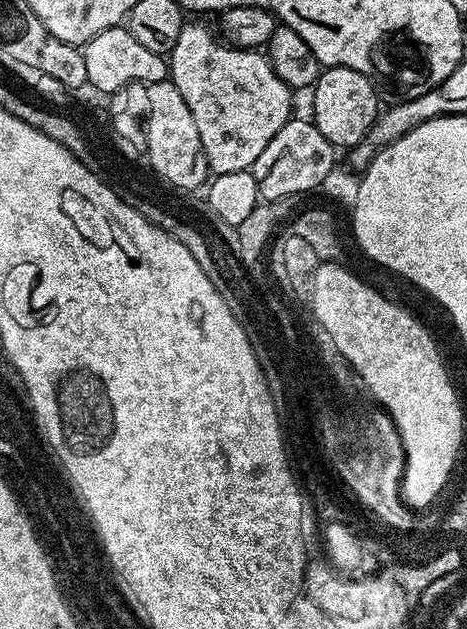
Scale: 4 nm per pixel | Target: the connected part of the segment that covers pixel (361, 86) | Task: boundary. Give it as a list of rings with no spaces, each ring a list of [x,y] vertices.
[[[329,66],[321,69],[320,78],[311,87],[312,114],[311,122],[330,140],[330,144],[337,148],[351,148],[368,137],[368,131],[375,124],[381,113],[382,105],[376,99],[378,86],[371,78],[362,72],[354,72],[354,68]]]

